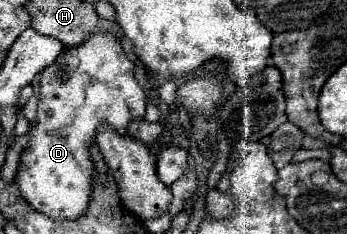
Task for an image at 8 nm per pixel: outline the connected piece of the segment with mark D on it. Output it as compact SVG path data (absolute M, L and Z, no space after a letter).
M114 32L92 34L78 48L68 48L48 66L40 76L40 102L38 102L38 128L30 130L28 152L22 154L22 162L16 174L16 184L22 196L32 204L32 208L54 216L54 218L78 218L86 212L90 198L90 178L94 162L88 154L88 144L94 140L98 122L110 122L118 126L118 132L126 132L132 118L144 118L146 94L138 80L134 78L134 62L130 62Z

